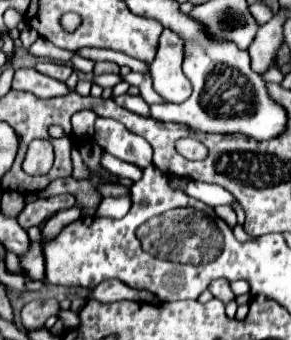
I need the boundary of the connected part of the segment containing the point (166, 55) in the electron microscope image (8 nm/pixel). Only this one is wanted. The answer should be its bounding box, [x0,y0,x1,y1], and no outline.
[150,27,192,103]

